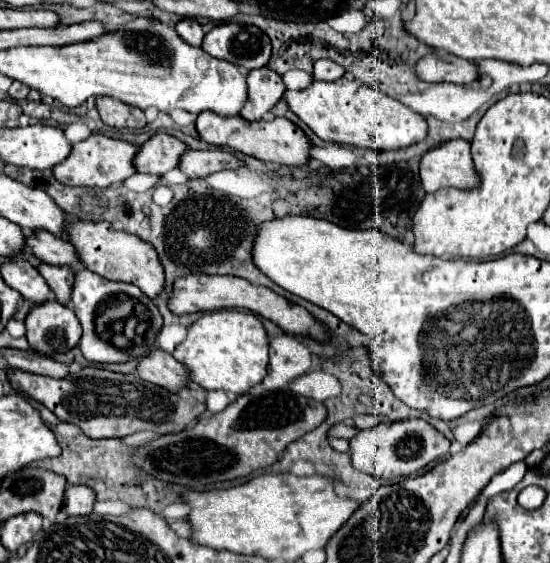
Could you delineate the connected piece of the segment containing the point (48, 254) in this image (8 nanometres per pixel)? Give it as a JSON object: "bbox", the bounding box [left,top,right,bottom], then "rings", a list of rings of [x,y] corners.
{"bbox":[26,230,78,270],"rings":[[[44,230],[40,234],[28,232],[26,248],[30,248],[30,252],[46,264],[52,264],[52,266],[66,264],[74,270],[78,266],[78,256],[74,246],[64,238],[52,238],[52,234],[44,234]]]}

